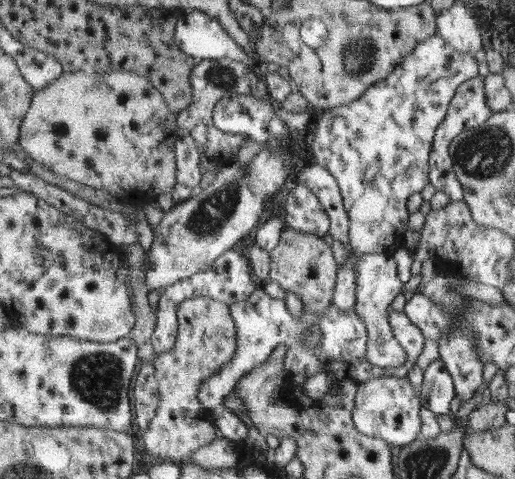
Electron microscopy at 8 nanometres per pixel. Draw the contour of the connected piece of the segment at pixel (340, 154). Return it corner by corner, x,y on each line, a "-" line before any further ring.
436,33
419,42
415,51
405,57
403,64
399,64
384,80
372,85
359,100
326,109
317,120
314,134
309,138
313,161
323,165
337,178
351,222
351,251
348,251
347,263
340,266
333,293
333,301
341,311
349,311
357,303
357,258
361,254
385,253
389,245
399,242
400,237
403,239
407,233
409,197
421,193
430,183
429,159
437,129
448,116
450,105
461,85
477,76
479,67
474,54
455,49
453,44

